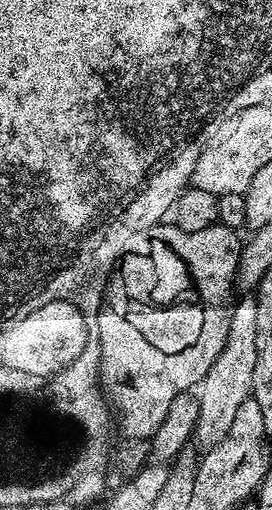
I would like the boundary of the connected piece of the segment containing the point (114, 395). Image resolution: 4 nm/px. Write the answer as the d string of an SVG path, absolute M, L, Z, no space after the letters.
M234 291L220 293L216 303L218 303L216 321L212 321L208 317L204 323L204 335L200 335L200 339L196 339L196 343L192 343L192 347L188 347L188 351L184 351L184 355L172 355L172 359L164 359L164 355L159 355L157 351L152 351L149 347L144 347L144 339L128 339L128 335L124 335L124 327L112 327L112 315L97 314L95 316L94 330L98 335L98 341L101 342L99 385L118 420L120 434L126 437L150 440L152 435L158 431L158 427L162 425L163 418L166 417L174 397L178 397L184 392L191 392L203 381L206 373L210 373L210 365L214 365L218 353L222 353L222 349L226 345L226 337L230 329L228 316L234 303Z

